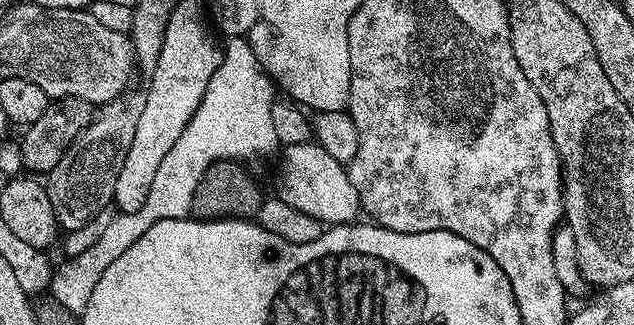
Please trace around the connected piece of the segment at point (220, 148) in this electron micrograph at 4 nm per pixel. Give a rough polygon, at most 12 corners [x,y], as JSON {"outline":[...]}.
{"outline":[[248,39],[219,70],[147,202],[100,240],[139,242],[190,215],[217,160],[276,153],[275,88]]}

